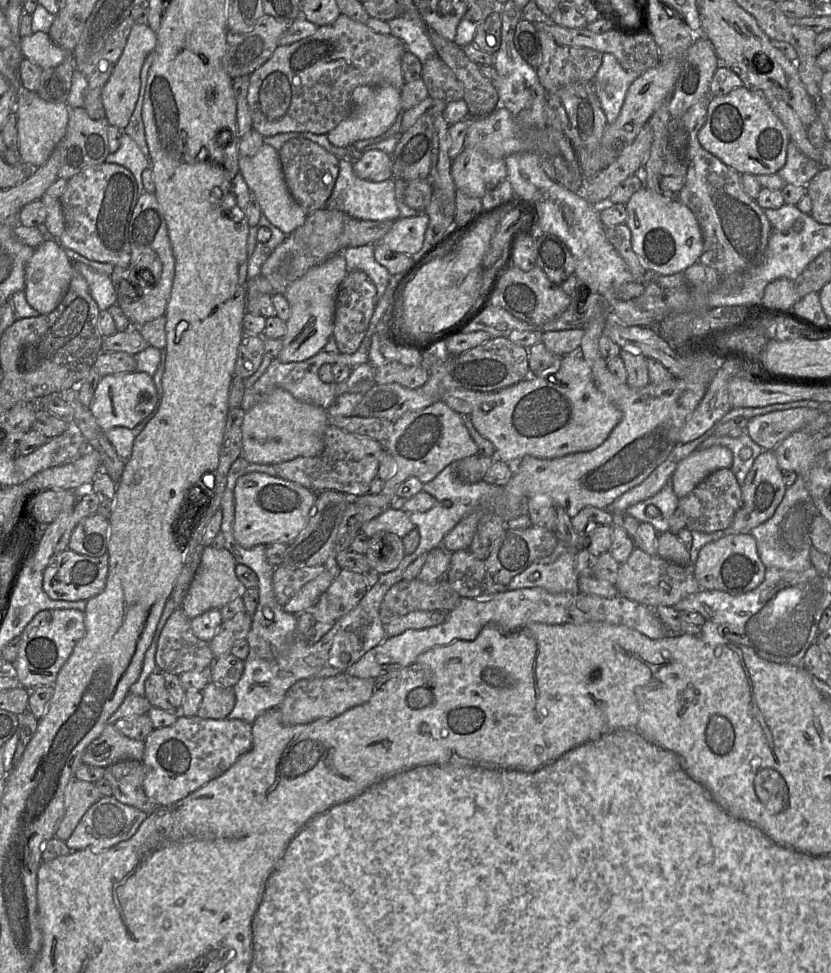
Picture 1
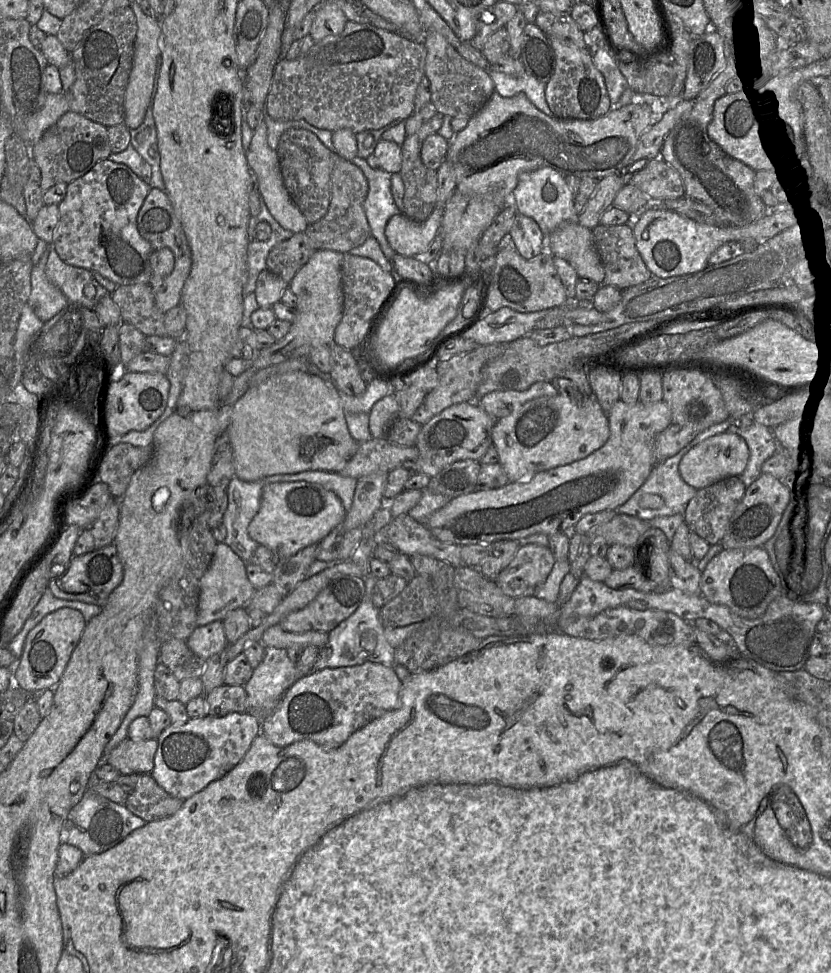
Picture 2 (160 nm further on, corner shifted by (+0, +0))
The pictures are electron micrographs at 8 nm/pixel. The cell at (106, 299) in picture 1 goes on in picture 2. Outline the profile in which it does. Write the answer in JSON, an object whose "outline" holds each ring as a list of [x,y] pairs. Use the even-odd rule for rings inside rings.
{"outline":[[[55,248],[50,249],[45,275],[51,284],[62,291],[69,304],[94,309],[101,298],[110,294],[91,271],[68,265]]]}

